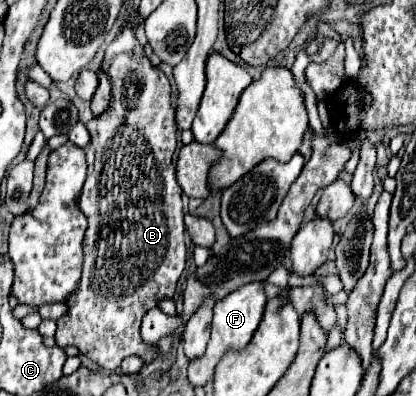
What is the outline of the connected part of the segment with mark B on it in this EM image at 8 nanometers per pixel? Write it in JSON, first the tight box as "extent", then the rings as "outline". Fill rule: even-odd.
{"extent":[55,24,187,370],"outline":[[[125,24],[107,46],[101,70],[111,84],[111,104],[107,112],[87,124],[91,140],[83,148],[89,164],[87,182],[79,194],[79,208],[89,220],[83,240],[85,268],[79,288],[71,294],[71,300],[65,302],[69,312],[57,320],[55,340],[59,348],[77,346],[81,354],[107,370],[119,368],[121,360],[127,356],[139,356],[145,364],[161,356],[157,344],[145,344],[139,328],[151,308],[157,308],[161,300],[173,298],[177,280],[185,270],[187,248],[181,204],[183,192],[177,184],[173,164],[177,124],[175,108],[171,106],[171,84],[167,76],[149,62],[143,46],[135,38],[135,28],[129,24]]]}

